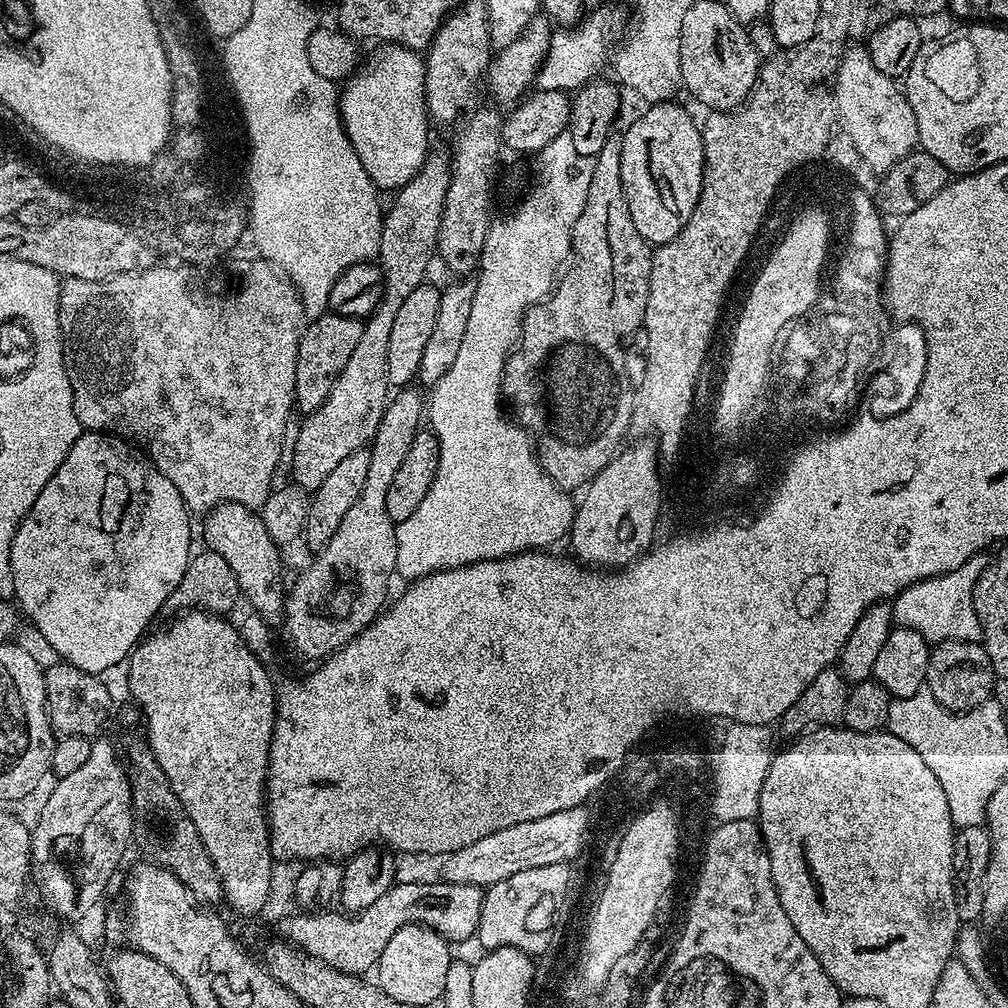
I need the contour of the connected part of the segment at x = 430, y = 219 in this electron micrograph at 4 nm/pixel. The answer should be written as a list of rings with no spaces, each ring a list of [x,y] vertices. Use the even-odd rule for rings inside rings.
[[[429,151],[424,165],[416,171],[416,176],[410,178],[406,186],[402,186],[392,196],[392,205],[383,213],[384,221],[380,231],[380,255],[378,267],[382,273],[382,287],[380,300],[376,303],[376,309],[363,321],[364,329],[358,346],[354,346],[350,353],[350,362],[346,362],[346,370],[334,382],[326,402],[318,406],[318,410],[307,413],[300,421],[298,430],[298,442],[294,447],[294,462],[290,471],[291,483],[297,488],[303,488],[305,492],[312,494],[318,486],[322,486],[324,479],[333,472],[344,459],[354,454],[354,450],[371,445],[376,436],[378,426],[384,417],[384,410],[388,407],[390,399],[390,385],[388,382],[388,367],[386,366],[386,354],[390,351],[390,329],[394,327],[394,318],[402,302],[417,286],[425,283],[428,272],[428,263],[437,255],[436,243],[438,242],[438,230],[442,210],[446,202],[446,190],[452,177],[452,157],[447,151]]]

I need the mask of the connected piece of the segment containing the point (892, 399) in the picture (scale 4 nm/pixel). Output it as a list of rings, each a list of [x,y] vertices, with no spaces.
[[[902,322],[895,325],[896,328],[892,327],[885,333],[882,340],[882,350],[880,357],[880,370],[884,374],[880,375],[878,380],[876,378],[871,379],[865,383],[862,400],[866,402],[867,413],[874,417],[893,417],[894,414],[902,413],[906,410],[907,406],[917,396],[918,387],[922,382],[922,376],[926,370],[926,354],[928,353],[928,340],[925,338],[925,332],[921,330],[919,326],[911,322]]]

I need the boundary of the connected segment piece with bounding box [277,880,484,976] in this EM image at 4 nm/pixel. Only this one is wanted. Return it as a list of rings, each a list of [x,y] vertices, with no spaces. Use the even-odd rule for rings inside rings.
[[[439,880],[430,883],[416,884],[393,884],[392,888],[382,894],[360,913],[353,916],[335,910],[322,910],[319,912],[298,912],[298,915],[282,919],[278,924],[277,932],[289,943],[295,945],[300,951],[308,956],[330,965],[331,968],[339,970],[340,973],[348,973],[351,976],[361,976],[371,973],[377,964],[390,940],[394,938],[397,930],[405,928],[410,924],[421,924],[426,928],[434,929],[441,937],[449,943],[464,942],[472,940],[476,935],[478,922],[481,920],[481,906],[484,902],[484,892],[479,886],[456,885]]]

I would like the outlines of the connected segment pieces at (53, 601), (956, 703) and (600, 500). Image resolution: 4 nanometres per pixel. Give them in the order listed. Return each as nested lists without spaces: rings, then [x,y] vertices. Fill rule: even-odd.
[[[81,431],[74,446],[70,446],[70,454],[66,454],[62,466],[58,466],[54,478],[50,478],[50,482],[46,482],[46,486],[42,486],[42,494],[38,494],[38,498],[34,498],[34,506],[30,506],[30,510],[24,516],[22,523],[17,526],[12,539],[10,546],[12,591],[19,611],[23,615],[25,612],[28,615],[27,623],[38,629],[42,638],[46,638],[46,642],[50,642],[50,646],[54,646],[54,650],[58,650],[63,663],[78,666],[78,670],[105,674],[104,672],[110,671],[115,664],[122,663],[128,655],[130,657],[133,655],[136,645],[153,627],[153,625],[151,626],[152,619],[158,614],[161,615],[166,598],[170,598],[170,594],[176,589],[178,582],[182,582],[182,574],[186,574],[186,566],[194,552],[192,524],[188,521],[188,516],[190,517],[190,509],[185,504],[182,494],[178,494],[174,482],[170,482],[170,478],[166,478],[166,474],[158,471],[155,464],[139,448],[133,446],[129,441],[107,432]]]
[[[947,640],[935,645],[928,653],[926,690],[948,712],[969,712],[993,699],[996,675],[988,651],[980,642]]]
[[[655,443],[652,444],[636,444],[633,448],[625,447],[619,454],[613,456],[611,462],[583,489],[584,497],[575,505],[570,529],[573,552],[571,555],[581,565],[591,566],[596,570],[623,569],[631,564],[636,556],[644,554],[648,532],[657,535],[658,528],[652,525],[652,519],[662,516],[656,510],[656,487],[660,485],[662,476],[656,473],[658,448]]]

